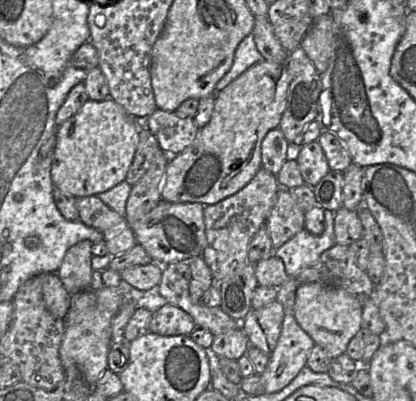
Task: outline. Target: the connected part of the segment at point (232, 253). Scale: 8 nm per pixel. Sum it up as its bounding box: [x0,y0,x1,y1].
[202,167,280,283]

